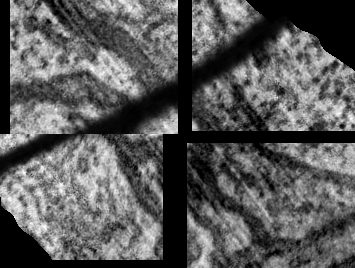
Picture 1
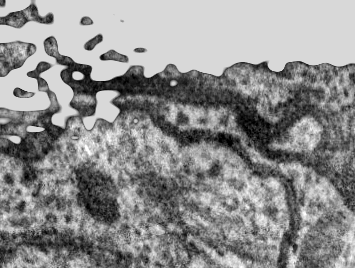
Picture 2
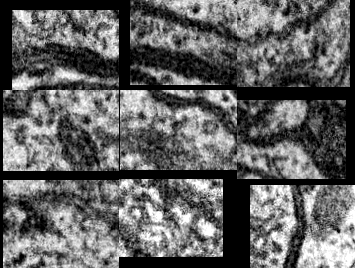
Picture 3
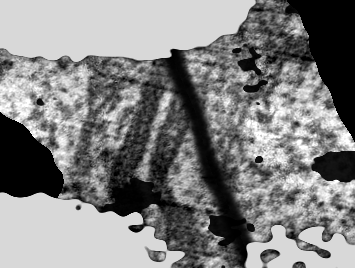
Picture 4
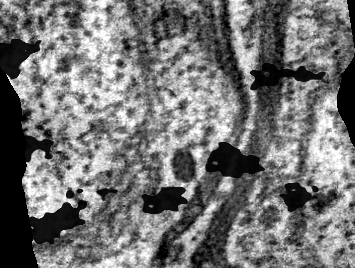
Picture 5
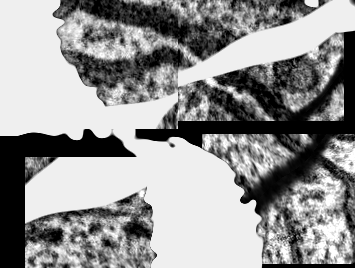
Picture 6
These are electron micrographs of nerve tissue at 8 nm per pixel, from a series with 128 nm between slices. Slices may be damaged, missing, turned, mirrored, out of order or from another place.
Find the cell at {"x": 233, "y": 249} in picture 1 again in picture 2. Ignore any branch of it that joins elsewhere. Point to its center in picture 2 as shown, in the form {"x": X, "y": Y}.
{"x": 305, "y": 134}

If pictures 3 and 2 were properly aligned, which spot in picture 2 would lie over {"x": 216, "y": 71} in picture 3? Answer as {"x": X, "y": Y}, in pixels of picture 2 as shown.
{"x": 222, "y": 95}

